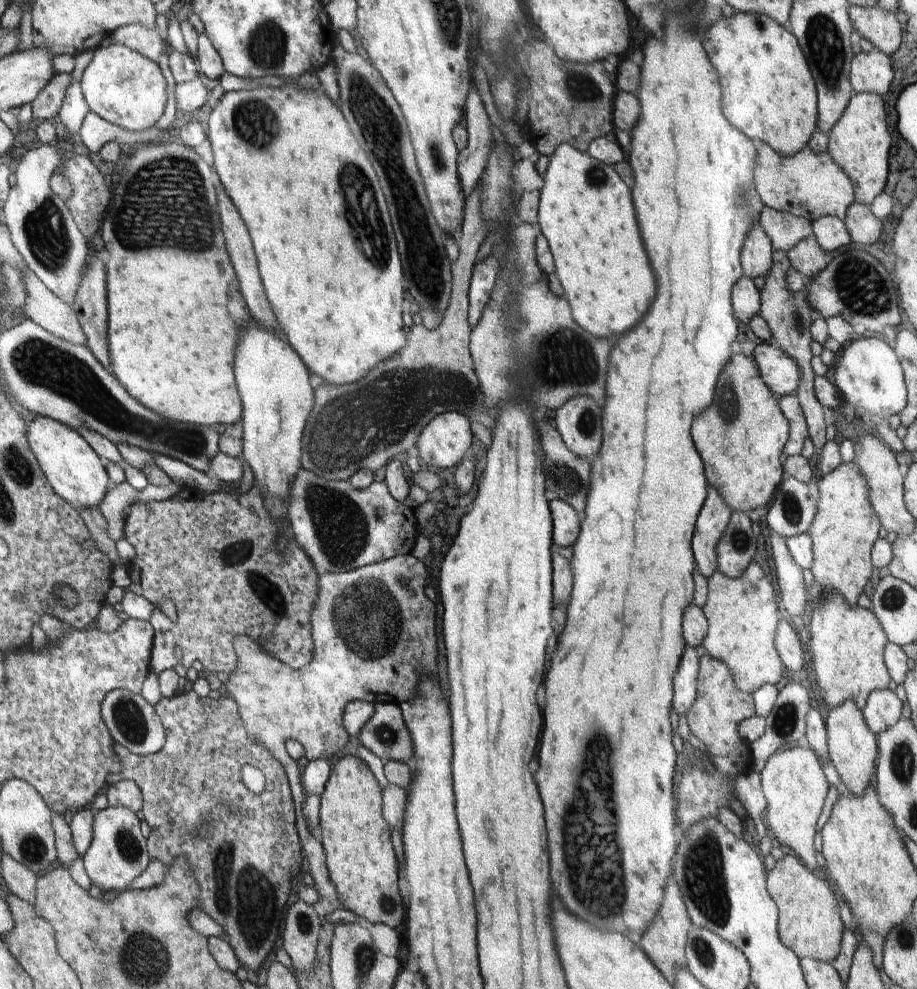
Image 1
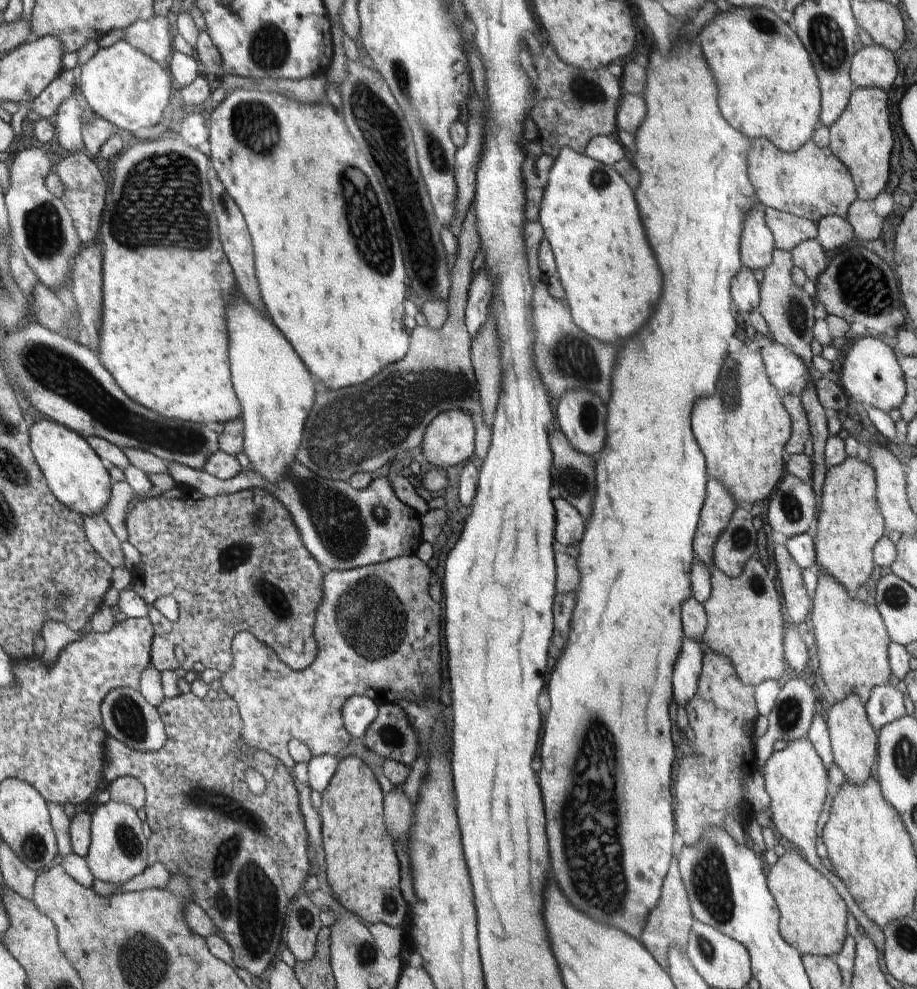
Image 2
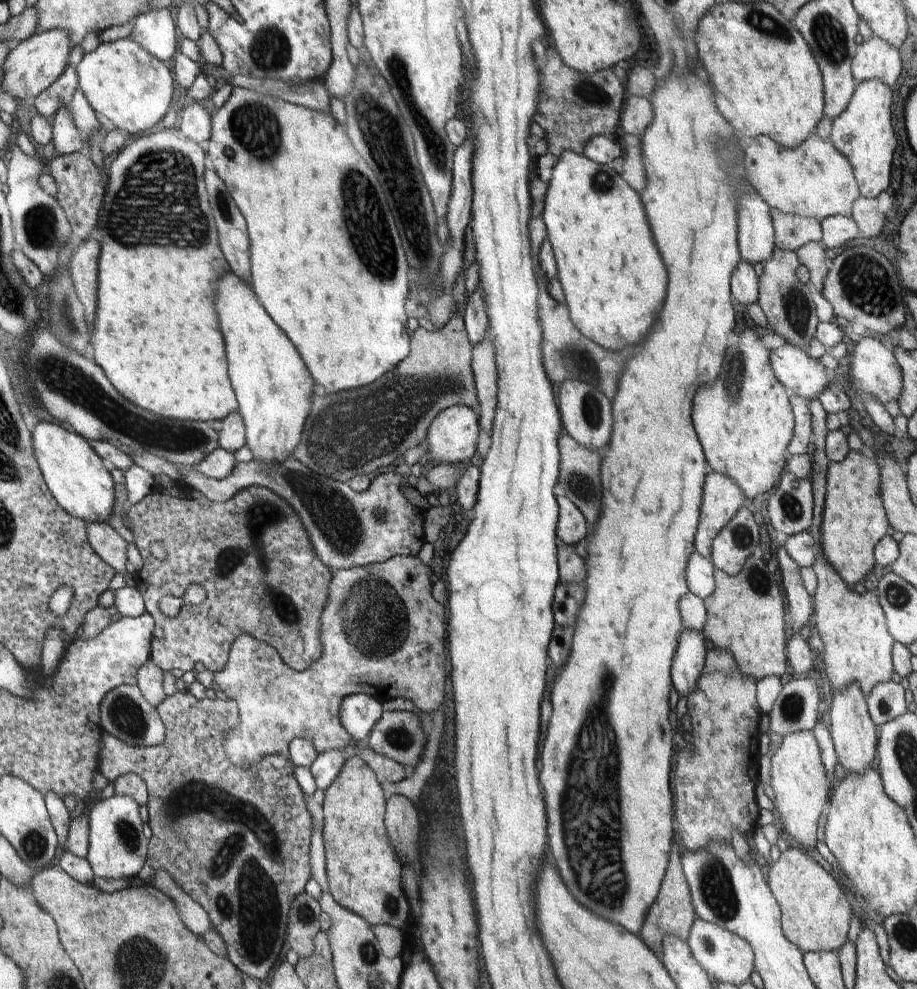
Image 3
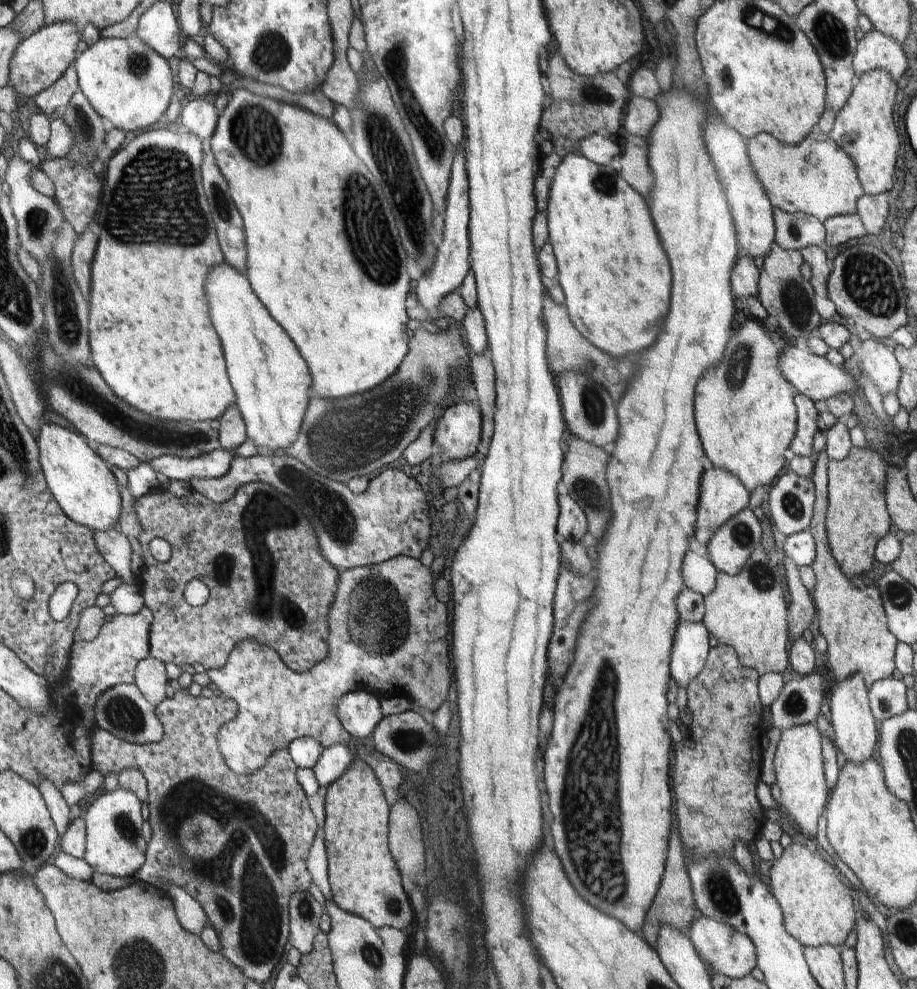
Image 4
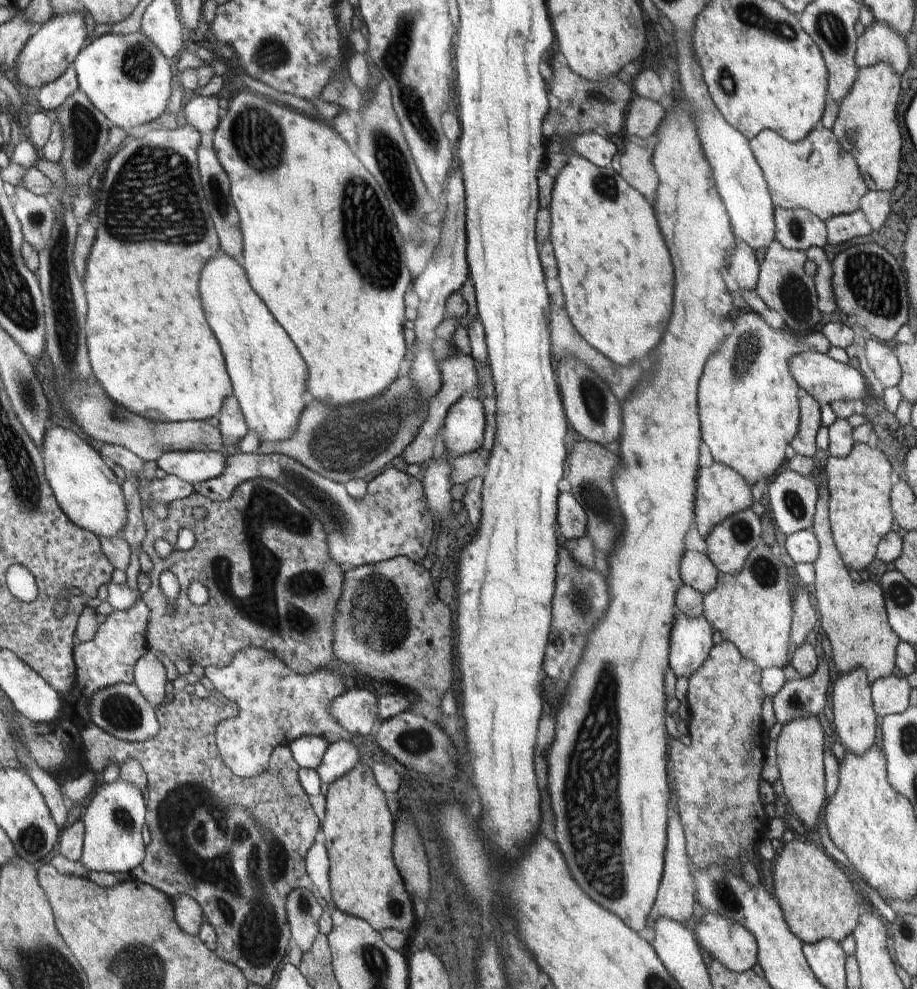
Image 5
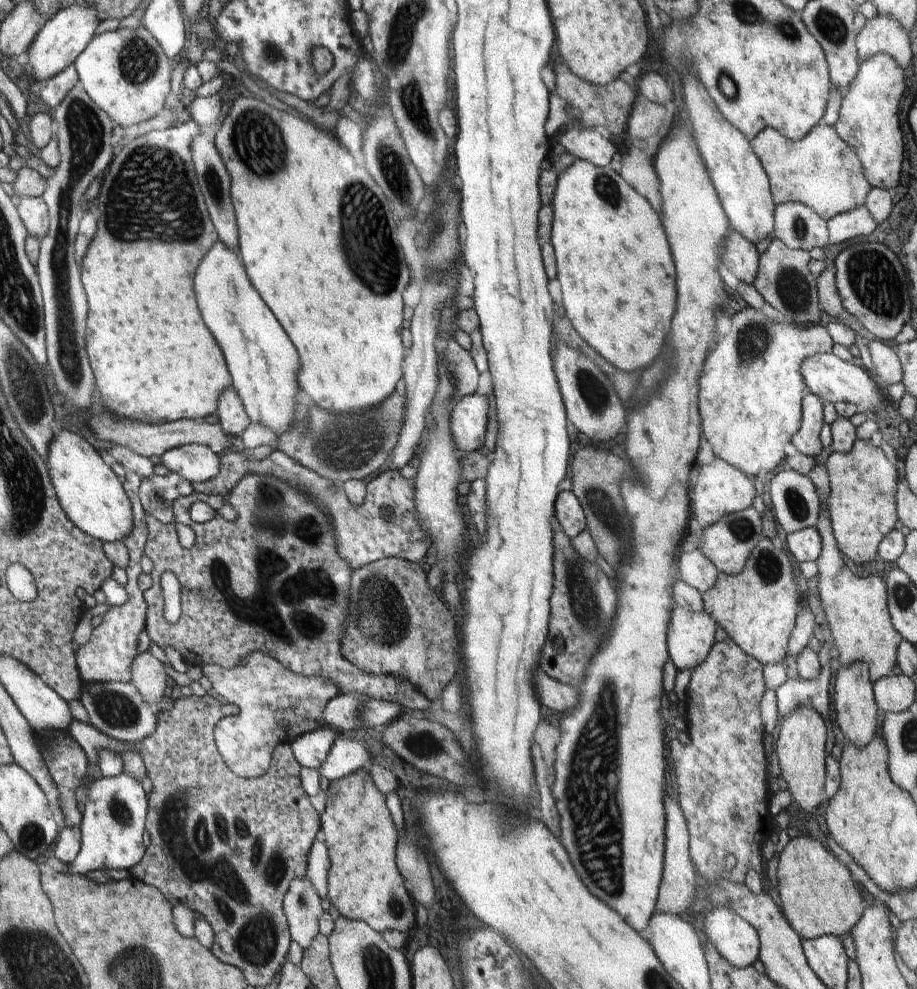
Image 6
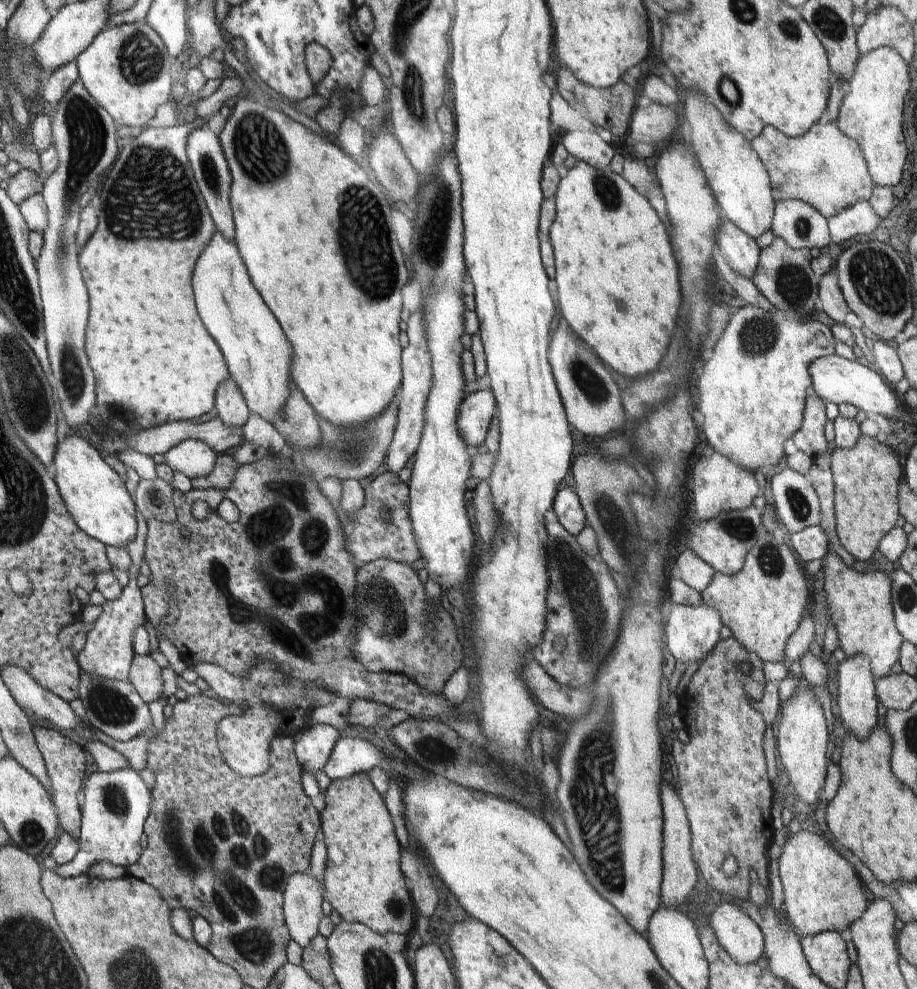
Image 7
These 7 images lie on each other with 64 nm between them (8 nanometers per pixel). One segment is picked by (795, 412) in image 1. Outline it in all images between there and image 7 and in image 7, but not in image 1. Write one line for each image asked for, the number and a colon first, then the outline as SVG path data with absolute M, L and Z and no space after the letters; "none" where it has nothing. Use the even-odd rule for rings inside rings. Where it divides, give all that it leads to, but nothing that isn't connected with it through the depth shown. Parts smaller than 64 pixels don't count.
2: M783 396L783 398L785 398L783 408L787 410L791 420L791 438L785 444L785 456L799 456L805 450L805 442L811 438L809 424L799 396Z
3: M789 394L789 404L791 404L795 428L793 428L793 438L787 444L787 456L803 456L807 454L807 444L811 442L811 436L813 436L811 412L809 412L807 400L795 394Z
4: M797 394L793 398L793 402L795 402L795 412L797 412L797 428L795 428L795 436L789 444L789 456L809 458L813 436L819 430L817 428L819 426L819 414L807 396Z
5: M799 392L799 428L795 438L789 442L789 452L791 454L799 454L805 458L813 458L813 454L817 452L815 448L815 434L821 428L821 408L819 402L813 400L813 396L809 396L807 392Z
6: M805 394L801 400L801 428L789 440L789 444L801 454L815 458L821 452L819 430L823 424L823 402L813 394Z
7: M807 396L803 408L803 424L791 436L791 440L809 458L823 456L827 448L827 442L823 438L825 420L825 400L819 396Z

